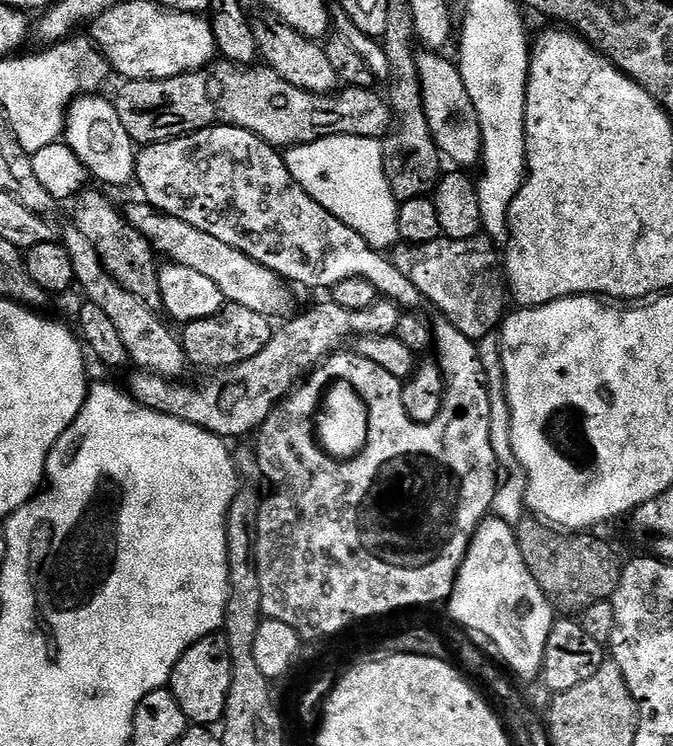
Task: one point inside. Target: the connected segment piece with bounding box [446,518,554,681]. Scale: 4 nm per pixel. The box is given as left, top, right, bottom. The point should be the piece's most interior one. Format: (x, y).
(495, 595)

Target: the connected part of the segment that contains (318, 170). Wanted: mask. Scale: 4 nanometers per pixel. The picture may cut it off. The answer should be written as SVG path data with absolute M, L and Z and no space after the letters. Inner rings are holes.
M331 136L313 144L303 144L297 148L287 149L286 159L290 174L300 183L302 190L314 198L334 218L346 222L350 230L362 234L372 248L391 250L400 240L398 234L398 201L390 190L386 170L384 169L384 145L380 140L358 138L357 136Z

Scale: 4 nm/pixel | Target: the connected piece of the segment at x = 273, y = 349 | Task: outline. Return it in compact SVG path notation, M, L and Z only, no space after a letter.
M377 299L376 303L362 310L342 310L342 306L325 302L301 316L293 315L287 322L275 329L272 340L254 358L246 358L246 362L238 362L229 368L221 368L213 371L201 384L180 384L179 379L160 376L157 372L145 370L133 371L133 376L128 380L127 395L141 409L150 412L161 412L167 416L173 416L179 420L190 422L199 428L205 428L218 437L229 438L228 436L248 436L255 433L270 418L272 411L283 402L292 389L297 387L309 374L315 373L325 360L333 354L341 351L348 339L362 336L394 336L398 326L398 318L401 314L400 305L393 300Z

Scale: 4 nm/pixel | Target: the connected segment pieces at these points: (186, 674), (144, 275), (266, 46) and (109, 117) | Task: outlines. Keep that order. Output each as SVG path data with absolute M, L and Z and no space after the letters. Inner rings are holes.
M213 634L194 642L178 658L167 687L172 697L182 706L182 714L196 726L216 726L224 719L226 698L230 694L230 678L232 663L230 662L230 646L223 634Z
M91 186L85 187L83 191L75 197L76 220L74 227L90 242L94 242L94 250L98 250L98 258L106 266L106 270L118 282L120 286L130 294L142 298L146 306L159 309L160 287L158 278L160 277L160 268L157 253L146 237L128 221L127 215L123 211L116 209L116 204L108 196L103 196L100 192L95 192Z
M264 10L261 13L261 16L253 15L251 22L254 38L258 38L260 60L267 67L282 74L282 78L286 78L286 82L290 82L302 90L330 93L341 87L338 74L334 70L334 62L330 62L330 58L326 58L323 43L298 34L298 30L286 26L270 11Z
M89 94L72 102L66 121L66 143L93 177L96 175L104 184L124 184L136 175L138 148L130 134L126 134L126 126L122 126L115 103L102 97Z

